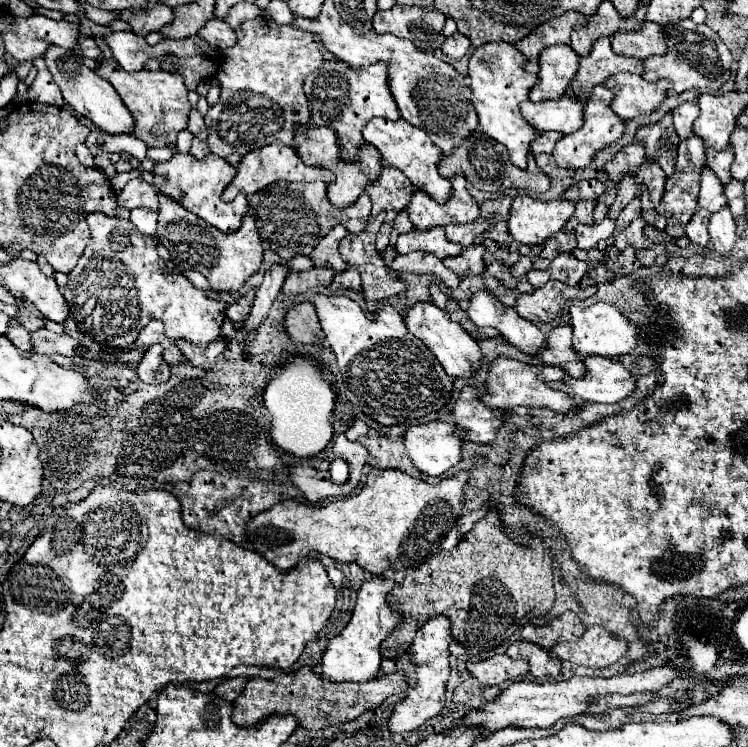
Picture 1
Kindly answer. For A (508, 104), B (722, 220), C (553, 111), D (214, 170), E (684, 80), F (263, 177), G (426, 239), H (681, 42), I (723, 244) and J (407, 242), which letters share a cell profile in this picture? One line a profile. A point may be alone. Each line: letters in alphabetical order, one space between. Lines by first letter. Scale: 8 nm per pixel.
A
B I
C
D
E H
F
G J

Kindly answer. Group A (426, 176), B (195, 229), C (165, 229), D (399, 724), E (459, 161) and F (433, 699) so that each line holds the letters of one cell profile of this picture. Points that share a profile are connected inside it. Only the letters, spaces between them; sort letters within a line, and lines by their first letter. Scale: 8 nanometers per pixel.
A
B C
D F
E

